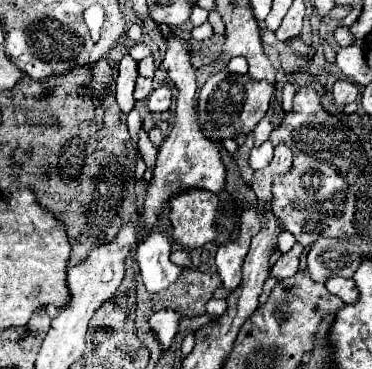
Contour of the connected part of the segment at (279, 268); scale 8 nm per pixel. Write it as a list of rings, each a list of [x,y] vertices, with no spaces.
[[[295,244],[287,254],[283,254],[271,268],[271,274],[277,278],[277,280],[283,280],[283,278],[289,278],[291,274],[295,274],[299,270],[299,256],[303,252],[303,246],[301,244]]]

